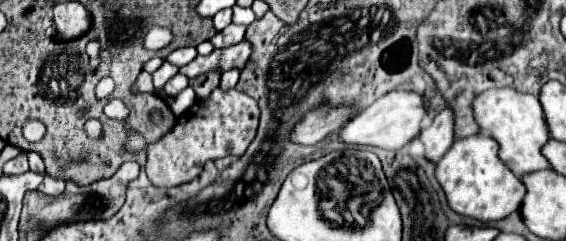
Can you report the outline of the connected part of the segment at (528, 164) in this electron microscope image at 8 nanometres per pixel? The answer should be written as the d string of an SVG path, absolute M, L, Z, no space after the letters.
M511 87L487 89L473 101L473 117L479 127L487 127L491 137L499 143L499 159L515 173L525 175L539 169L549 169L545 157L541 155L541 147L549 139L547 123L543 117L541 103L535 95L519 93Z

